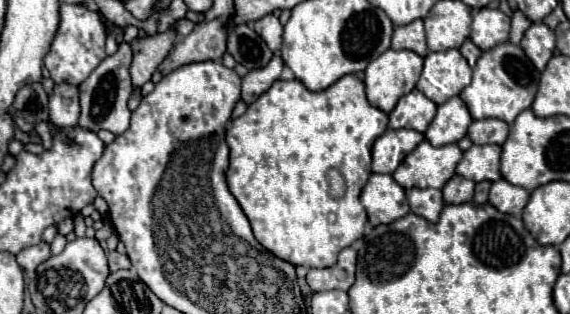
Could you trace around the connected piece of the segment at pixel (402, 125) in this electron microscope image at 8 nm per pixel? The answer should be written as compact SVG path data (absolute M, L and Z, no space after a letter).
M418 89L410 91L408 95L400 97L398 105L390 113L390 127L392 129L414 129L418 133L424 133L434 119L436 103L432 103L424 93Z

